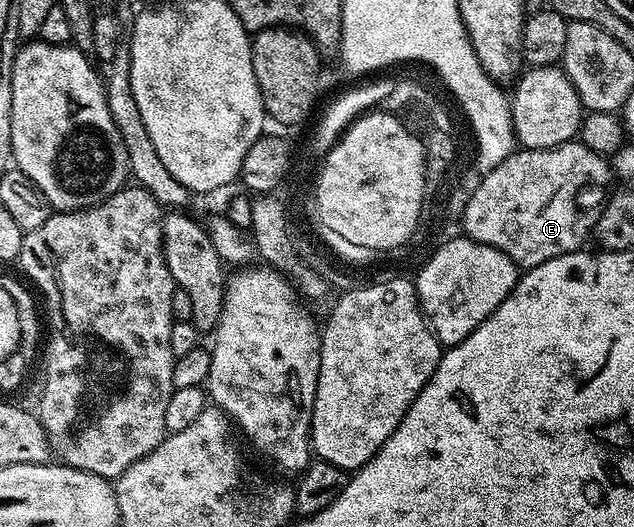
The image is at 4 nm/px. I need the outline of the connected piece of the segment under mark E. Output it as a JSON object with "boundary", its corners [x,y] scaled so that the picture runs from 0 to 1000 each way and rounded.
{"boundary":[[[913,269],[882,273],[872,281],[828,281],[809,287],[792,309],[779,315],[779,323],[759,332],[757,351],[744,366],[730,402],[730,446],[756,463],[792,474],[792,482],[803,486],[826,512],[855,497],[868,497],[868,490],[880,490],[916,469],[915,455],[909,450],[909,370],[926,349],[934,357],[957,359],[967,334],[961,306],[937,292],[937,285]]]}

